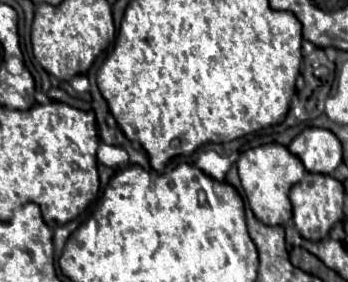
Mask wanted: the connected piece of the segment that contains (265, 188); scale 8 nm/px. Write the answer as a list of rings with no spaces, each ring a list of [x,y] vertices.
[[[269,143],[253,147],[245,153],[241,153],[237,161],[241,185],[247,197],[247,204],[255,217],[263,221],[265,225],[285,225],[291,219],[291,201],[289,201],[289,189],[303,179],[305,167],[297,155],[293,155],[285,145]]]

